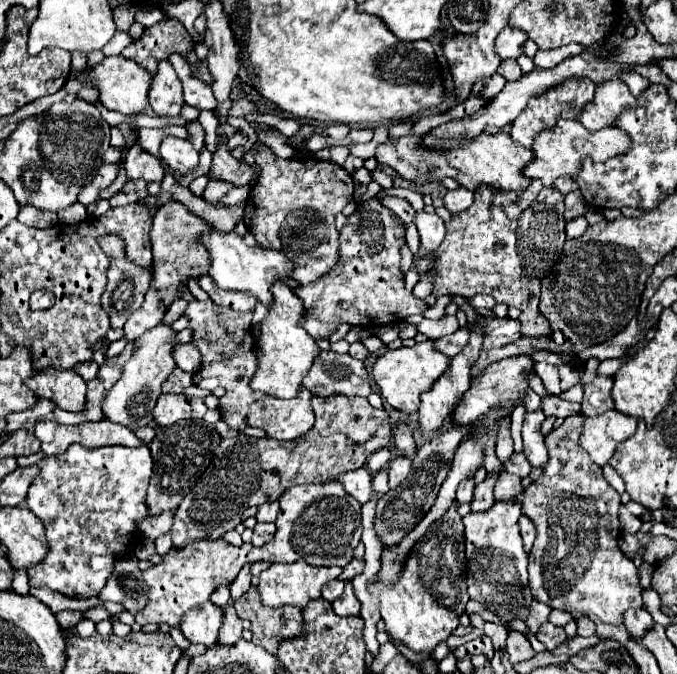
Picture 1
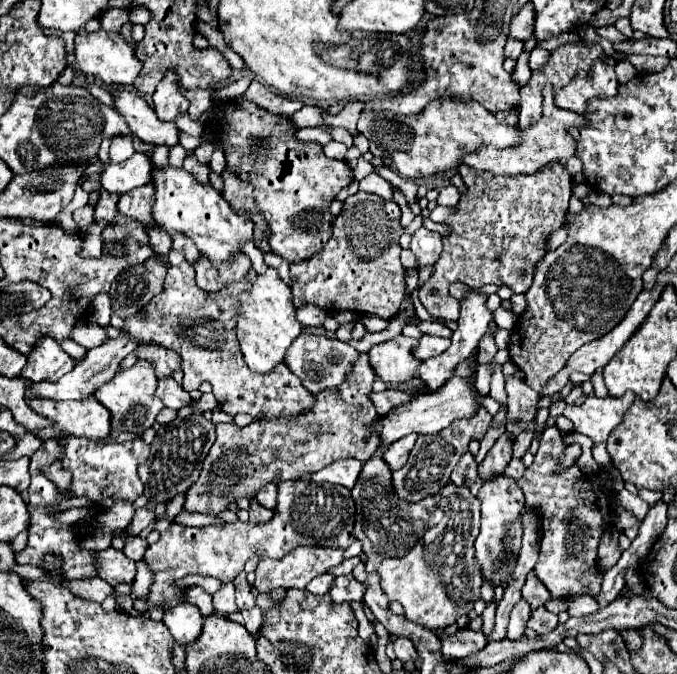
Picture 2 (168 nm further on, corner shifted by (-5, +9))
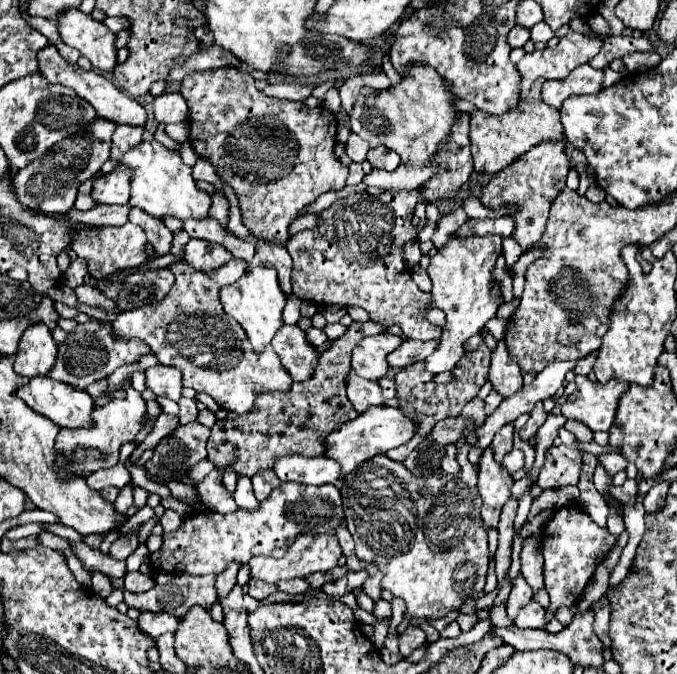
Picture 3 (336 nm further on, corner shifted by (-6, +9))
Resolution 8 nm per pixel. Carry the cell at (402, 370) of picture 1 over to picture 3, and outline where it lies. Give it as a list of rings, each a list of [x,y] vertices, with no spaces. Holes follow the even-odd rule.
[[[389,332],[363,338],[353,348],[353,356],[351,356],[351,366],[355,374],[361,378],[369,378],[369,380],[379,380],[387,376],[389,372],[387,354],[399,348],[399,344],[401,344],[401,338]]]

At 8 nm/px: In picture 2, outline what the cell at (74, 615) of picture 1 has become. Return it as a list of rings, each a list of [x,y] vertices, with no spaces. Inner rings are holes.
[[[106,548],[102,552],[98,552],[98,576],[108,580],[108,584],[114,588],[120,582],[126,584],[134,584],[136,578],[136,564],[126,558],[126,554],[122,550],[116,548]]]

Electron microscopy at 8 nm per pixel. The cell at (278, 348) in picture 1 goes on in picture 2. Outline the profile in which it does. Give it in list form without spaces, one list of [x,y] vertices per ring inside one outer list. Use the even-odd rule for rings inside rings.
[[[268,268],[252,284],[250,294],[240,294],[242,310],[238,314],[238,340],[244,360],[252,372],[266,374],[284,362],[290,344],[302,332],[302,324],[296,320],[296,306],[292,302],[292,290],[282,282],[274,268]]]

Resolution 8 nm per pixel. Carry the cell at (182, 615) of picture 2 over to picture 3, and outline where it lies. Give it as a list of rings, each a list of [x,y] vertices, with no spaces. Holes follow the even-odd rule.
[[[141,612],[139,616],[139,630],[147,632],[147,636],[157,638],[165,632],[175,632],[179,626],[179,618],[167,612]]]

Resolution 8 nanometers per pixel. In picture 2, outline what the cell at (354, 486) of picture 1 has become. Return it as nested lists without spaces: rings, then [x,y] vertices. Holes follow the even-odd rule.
[[[336,460],[334,464],[312,474],[312,482],[332,482],[346,488],[354,488],[362,472],[362,462],[358,460]]]

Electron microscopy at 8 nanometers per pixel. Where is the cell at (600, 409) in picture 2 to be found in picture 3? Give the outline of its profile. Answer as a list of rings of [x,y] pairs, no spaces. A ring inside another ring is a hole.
[[[575,376],[575,384],[577,396],[561,406],[563,416],[587,424],[593,432],[609,430],[615,420],[619,396],[629,388],[629,384],[623,380],[609,380],[607,384],[601,384],[591,382],[587,376]]]

